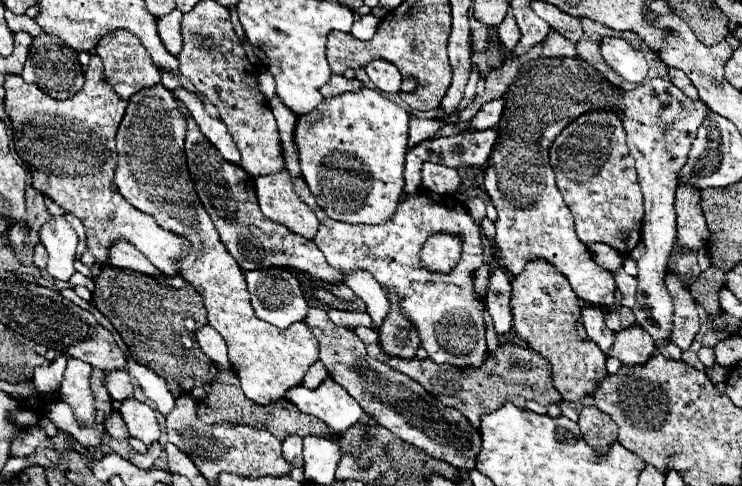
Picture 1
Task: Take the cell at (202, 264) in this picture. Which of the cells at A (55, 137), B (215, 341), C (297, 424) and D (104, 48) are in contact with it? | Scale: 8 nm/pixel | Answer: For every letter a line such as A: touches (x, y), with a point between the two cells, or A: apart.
A: touches (141, 209)
B: touches (224, 341)
C: touches (248, 397)
D: touches (143, 89)

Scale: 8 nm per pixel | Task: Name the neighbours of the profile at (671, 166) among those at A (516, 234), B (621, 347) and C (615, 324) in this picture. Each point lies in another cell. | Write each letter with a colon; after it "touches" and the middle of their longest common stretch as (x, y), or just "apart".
A: touches (622, 103)
B: touches (647, 332)
C: touches (633, 316)

